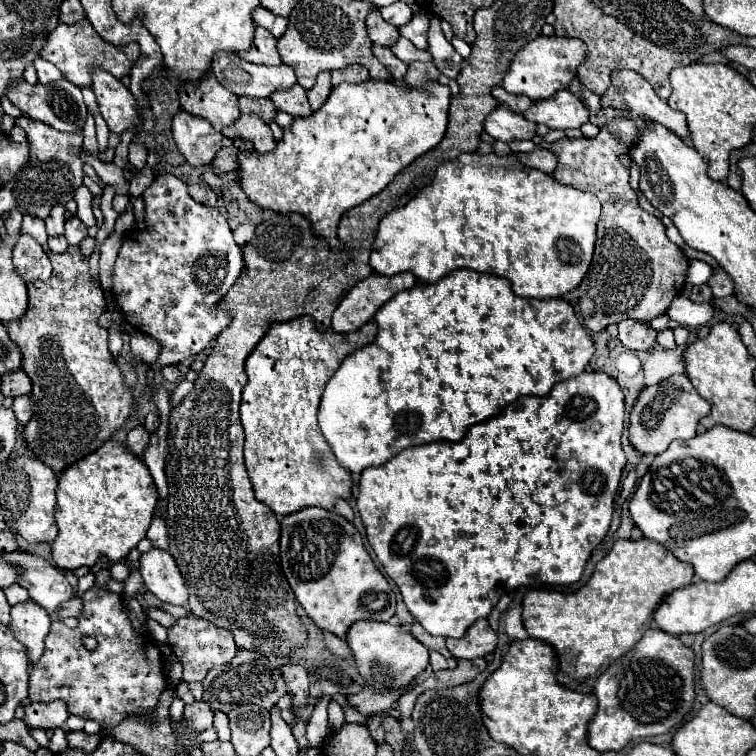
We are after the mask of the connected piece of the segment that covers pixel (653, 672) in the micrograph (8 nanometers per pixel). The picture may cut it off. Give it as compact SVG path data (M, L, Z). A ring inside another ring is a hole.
M649 628L629 652L597 678L597 712L587 726L589 746L597 752L619 752L637 738L651 738L679 726L695 702L693 658L693 650L677 636Z

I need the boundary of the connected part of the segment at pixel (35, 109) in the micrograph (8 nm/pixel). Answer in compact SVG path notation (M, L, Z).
M65 78L57 80L57 82L51 82L51 84L35 84L31 86L29 82L25 80L19 80L15 82L9 92L7 92L7 98L27 116L35 118L35 120L41 120L49 126L53 126L55 130L65 130L65 132L81 132L83 126L85 126L85 120L87 120L87 106L83 102L83 96L81 96L81 90L73 84L69 84Z

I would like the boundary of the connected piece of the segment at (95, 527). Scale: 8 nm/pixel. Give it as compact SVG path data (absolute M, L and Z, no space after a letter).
M107 440L97 452L75 462L73 466L65 468L65 472L59 474L57 508L55 508L59 536L53 542L55 564L63 570L75 570L79 566L91 568L101 558L109 562L121 562L139 544L139 540L145 538L157 502L159 502L159 494L145 462L139 460L139 456L131 456L131 452L127 452L127 446L115 440Z

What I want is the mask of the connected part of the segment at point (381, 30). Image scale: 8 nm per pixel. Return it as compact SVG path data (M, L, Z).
M373 10L367 16L367 32L369 32L369 38L379 46L393 46L395 40L399 38L399 30L391 28L391 24L383 20L379 10Z

